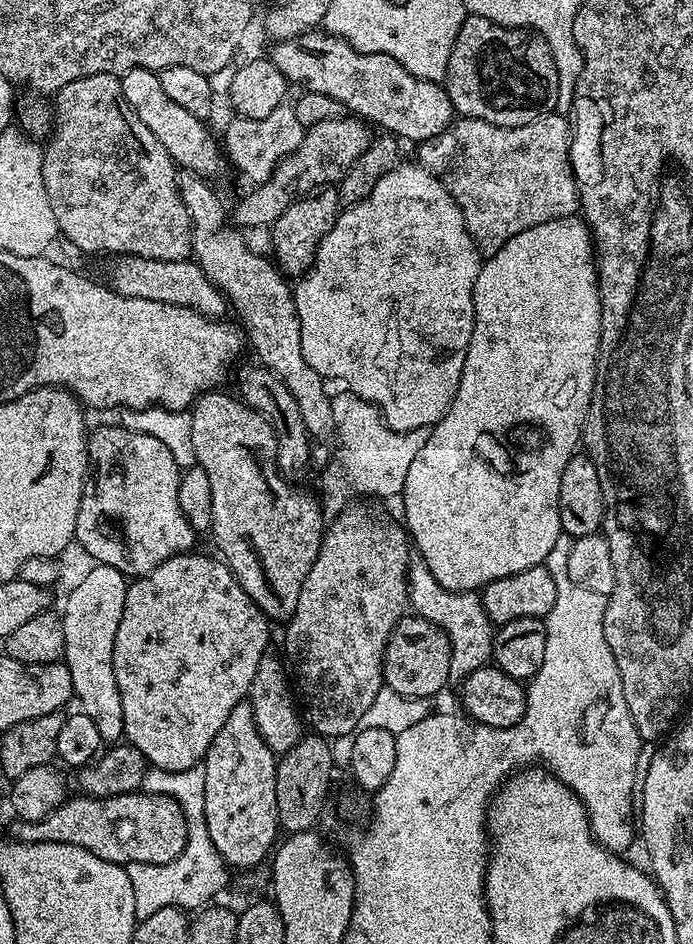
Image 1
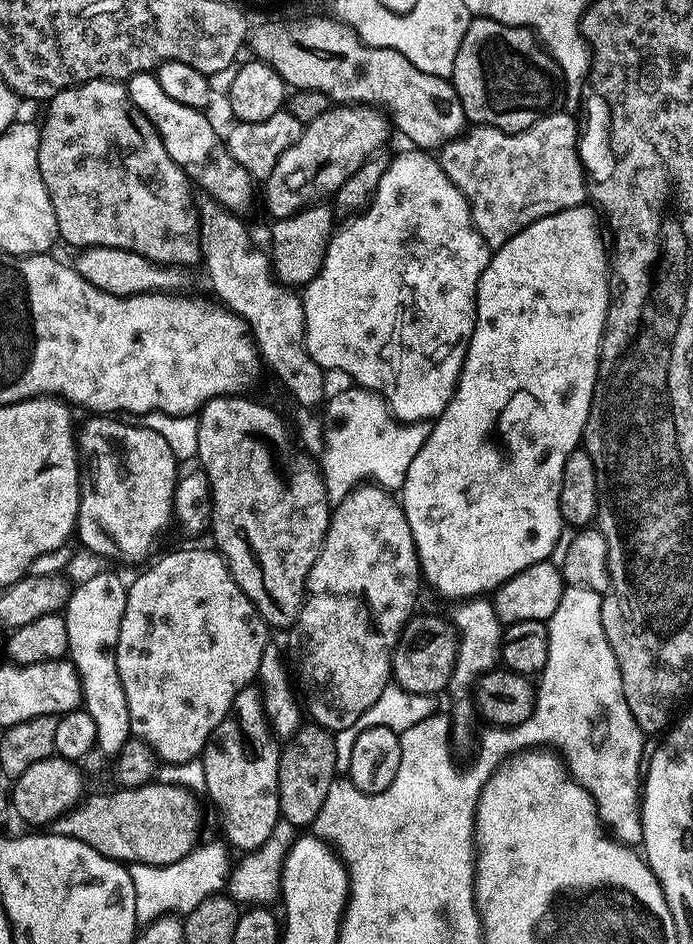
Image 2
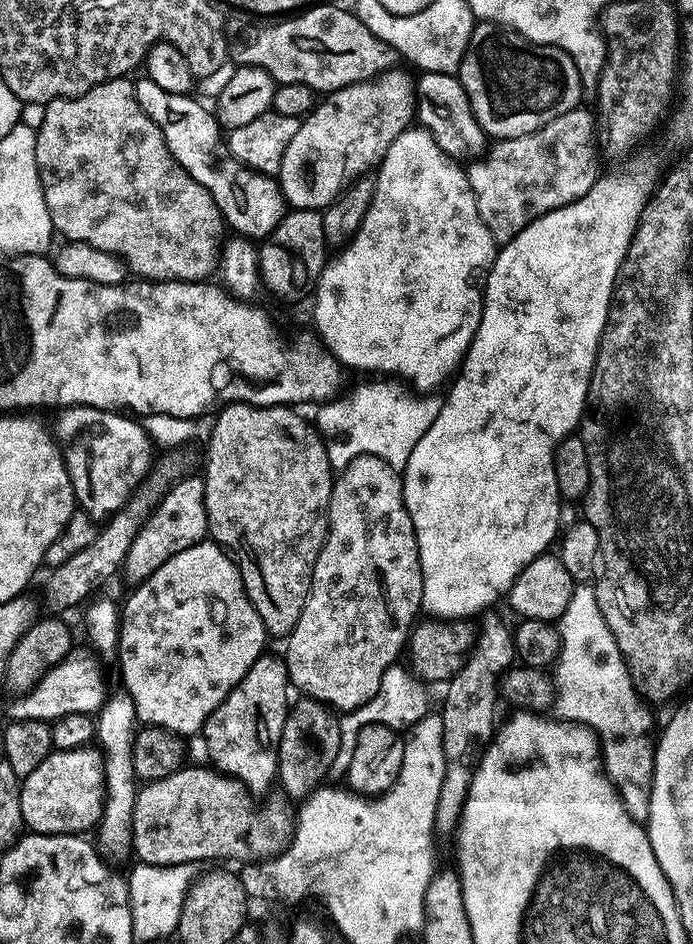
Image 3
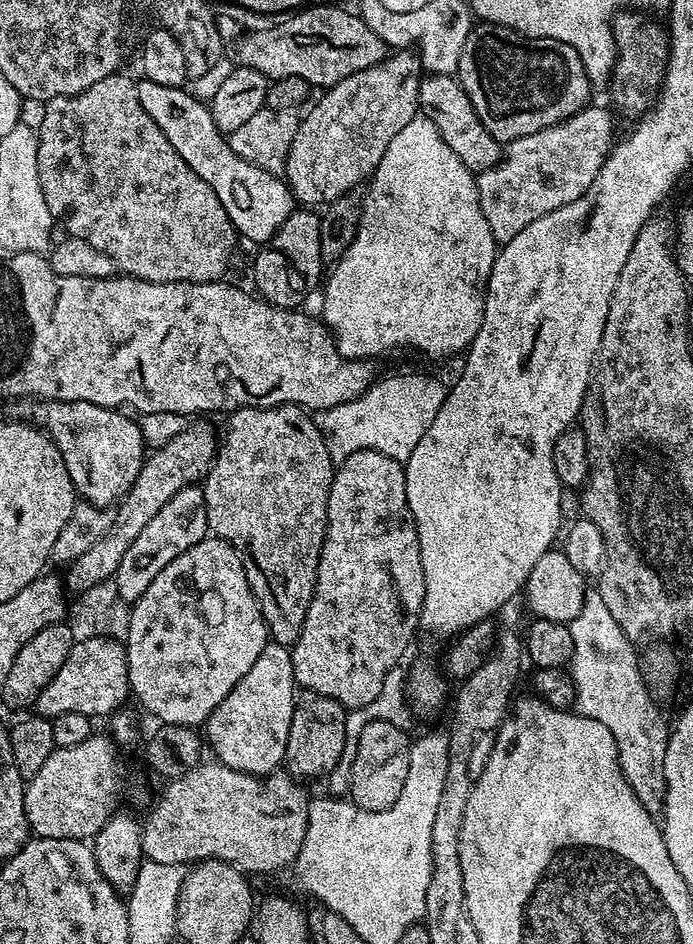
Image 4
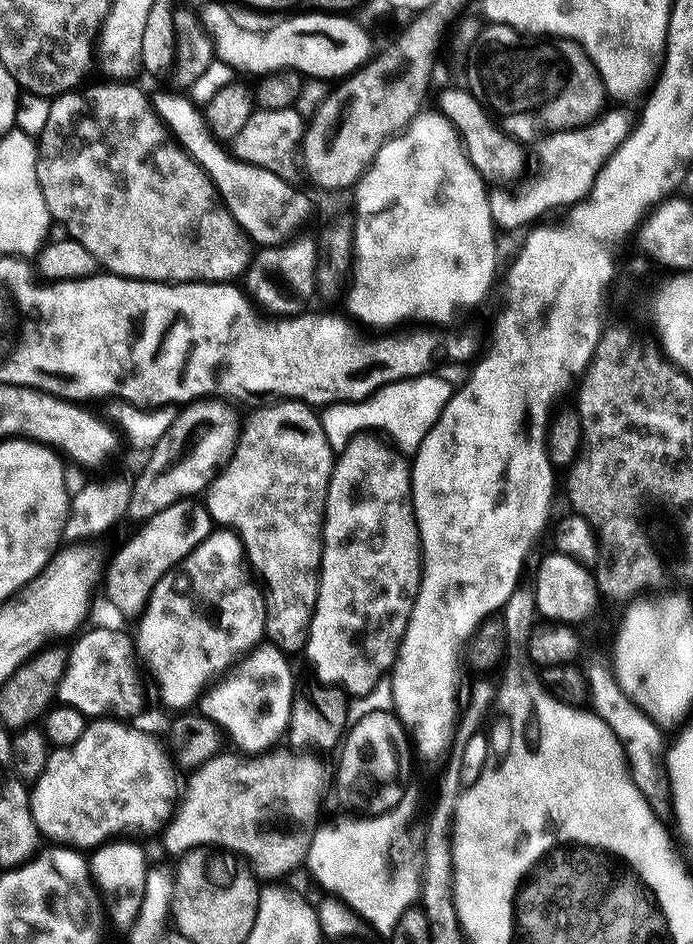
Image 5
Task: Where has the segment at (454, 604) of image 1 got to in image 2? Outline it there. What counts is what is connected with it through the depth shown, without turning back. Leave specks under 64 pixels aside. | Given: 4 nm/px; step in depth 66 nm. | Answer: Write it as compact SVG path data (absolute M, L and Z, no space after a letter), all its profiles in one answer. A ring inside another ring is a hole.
M469 598L455 605L456 613L450 616L453 624L456 626L457 632L460 633L460 645L458 646L458 658L456 665L452 671L452 677L446 689L446 696L452 699L452 712L450 711L450 740L453 745L460 744L467 734L468 728L472 728L478 721L478 707L474 699L476 684L478 681L492 671L501 663L500 659L500 643L504 640L505 625L500 623L498 614L496 613L496 605L488 598Z

